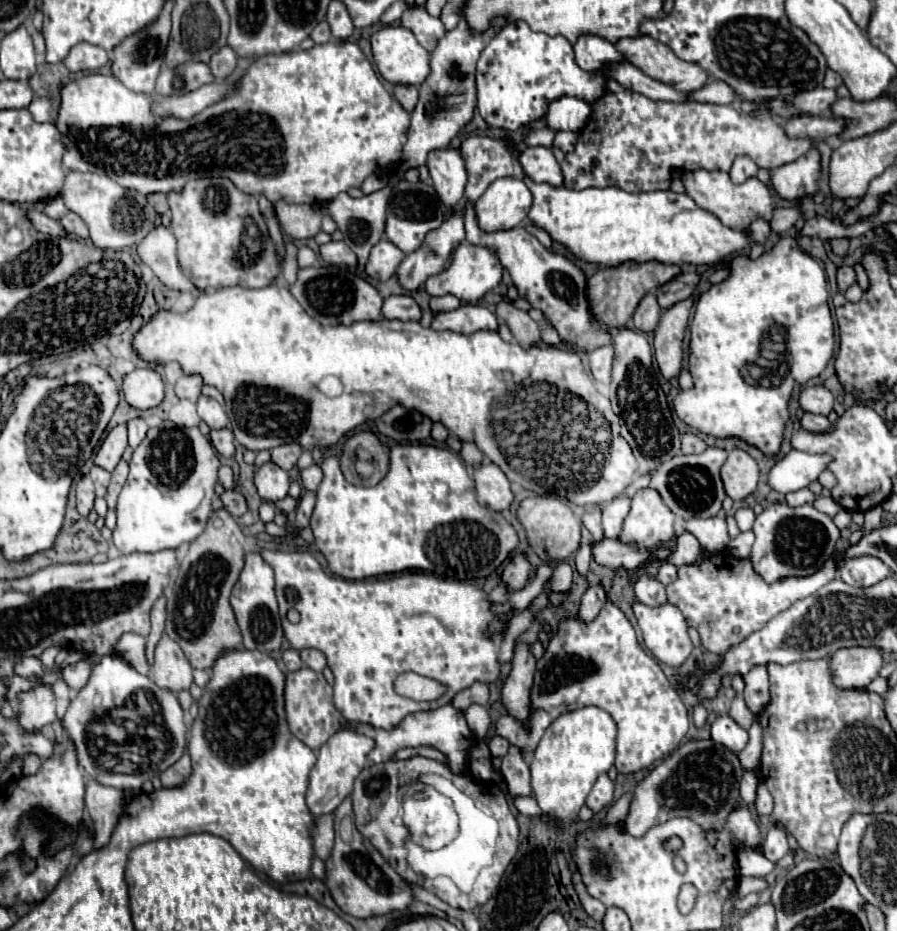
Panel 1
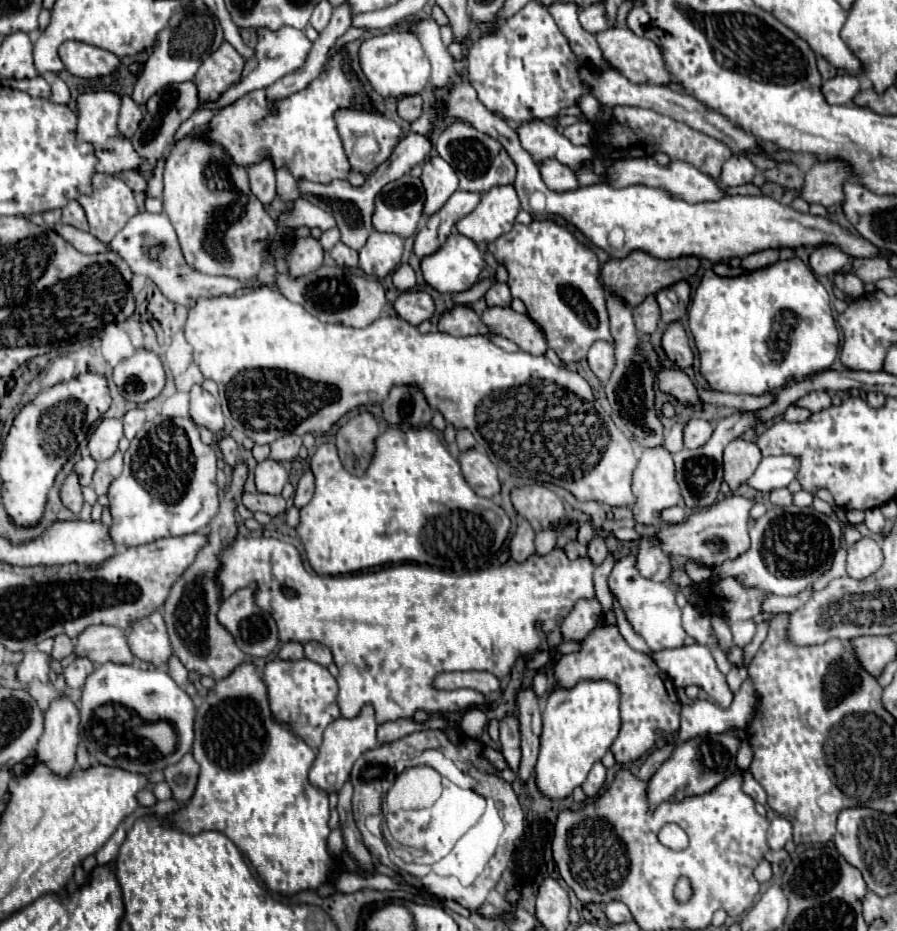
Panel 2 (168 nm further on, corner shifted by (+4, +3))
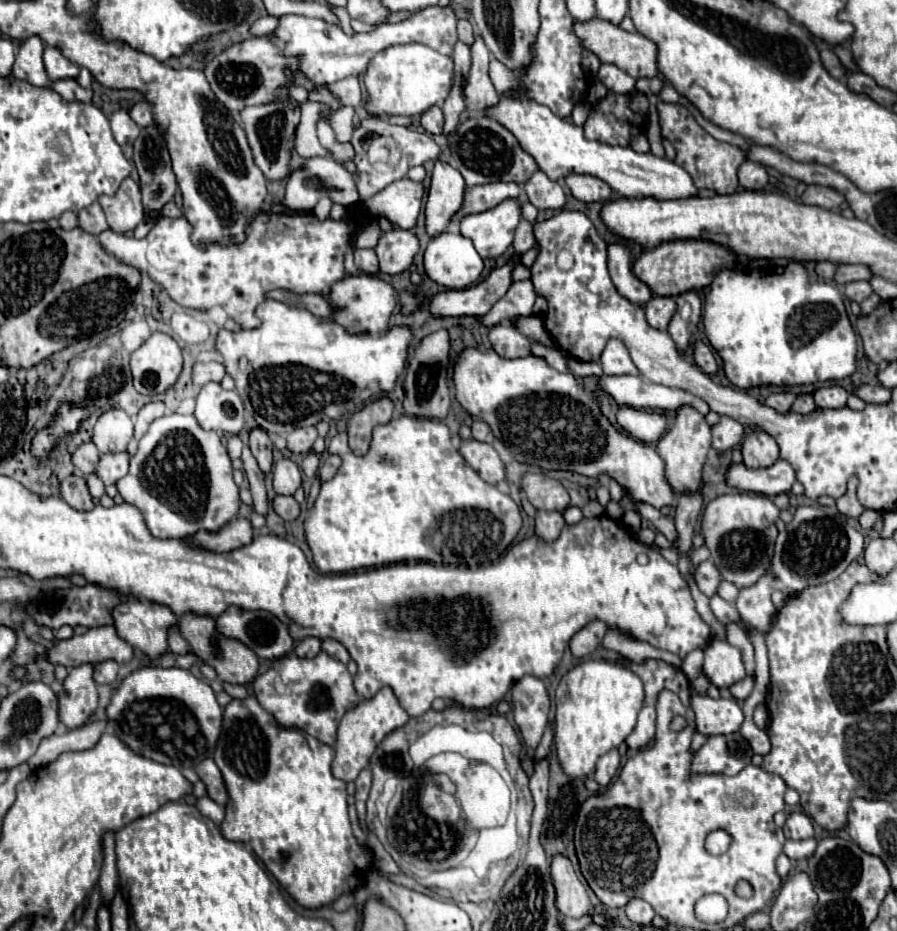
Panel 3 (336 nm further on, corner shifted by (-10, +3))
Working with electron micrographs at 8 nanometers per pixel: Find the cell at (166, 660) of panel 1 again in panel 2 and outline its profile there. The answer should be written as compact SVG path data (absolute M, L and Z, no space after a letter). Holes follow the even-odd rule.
M159 612L145 616L145 620L137 620L137 624L127 630L127 640L133 656L153 664L155 668L165 668L173 654L163 616Z

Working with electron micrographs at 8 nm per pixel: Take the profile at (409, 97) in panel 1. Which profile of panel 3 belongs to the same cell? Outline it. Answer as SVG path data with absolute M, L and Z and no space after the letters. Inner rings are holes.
M431 106L427 108L421 116L419 116L421 126L431 132L431 134L441 134L443 132L443 112L439 106Z

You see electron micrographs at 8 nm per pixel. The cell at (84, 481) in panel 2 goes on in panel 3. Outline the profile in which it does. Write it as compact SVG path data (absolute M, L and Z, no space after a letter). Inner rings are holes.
M87 442L83 446L77 448L77 452L73 454L73 464L77 470L81 470L85 476L93 474L97 470L97 464L99 464L99 450L95 448L93 442Z

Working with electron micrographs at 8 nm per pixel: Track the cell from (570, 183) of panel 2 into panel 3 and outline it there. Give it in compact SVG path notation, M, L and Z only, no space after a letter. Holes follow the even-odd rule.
M569 174L569 176L565 176L565 182L567 182L571 194L581 202L605 202L611 198L611 188L595 176Z

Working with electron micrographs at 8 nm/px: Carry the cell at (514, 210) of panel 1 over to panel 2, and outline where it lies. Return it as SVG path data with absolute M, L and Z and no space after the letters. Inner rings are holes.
M495 186L483 194L479 206L463 216L455 228L477 246L487 246L497 240L497 236L509 232L519 208L519 198L513 186Z

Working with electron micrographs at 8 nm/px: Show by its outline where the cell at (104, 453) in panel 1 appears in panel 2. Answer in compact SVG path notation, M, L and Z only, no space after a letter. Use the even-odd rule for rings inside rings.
M103 418L87 442L87 450L93 456L93 460L101 462L101 460L111 458L117 452L117 444L119 444L121 436L123 436L121 420Z

